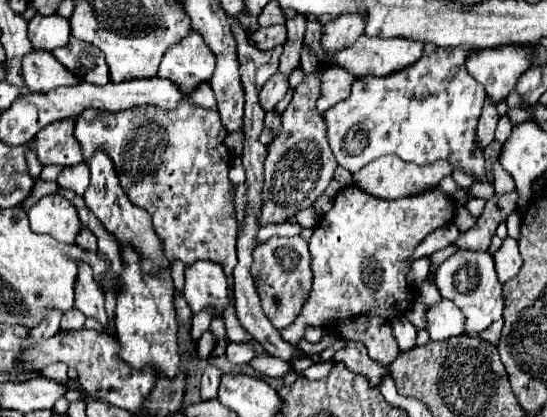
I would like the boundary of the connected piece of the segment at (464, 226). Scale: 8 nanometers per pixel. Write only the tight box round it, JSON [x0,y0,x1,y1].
[454,207,476,231]

